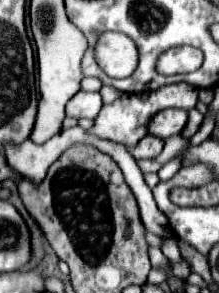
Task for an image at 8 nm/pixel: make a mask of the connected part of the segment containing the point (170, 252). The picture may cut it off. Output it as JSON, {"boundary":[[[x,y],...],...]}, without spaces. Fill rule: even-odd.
{"boundary":[[[175,236],[163,238],[162,252],[170,260],[178,262],[181,260],[181,254]]]}

